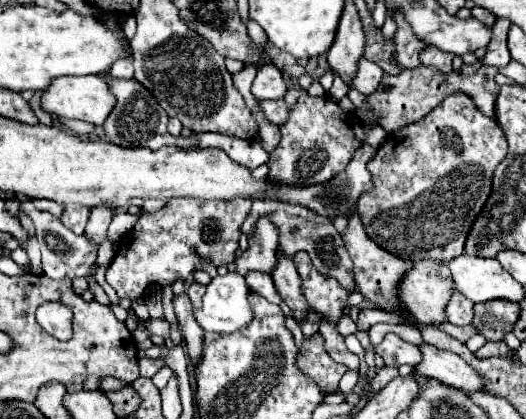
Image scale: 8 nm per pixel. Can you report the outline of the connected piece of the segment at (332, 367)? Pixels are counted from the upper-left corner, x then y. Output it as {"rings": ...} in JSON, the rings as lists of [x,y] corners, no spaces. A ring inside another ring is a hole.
{"rings":[[[315,333],[315,335],[303,339],[295,365],[297,365],[297,369],[301,369],[301,373],[311,377],[319,385],[321,393],[325,393],[325,395],[337,393],[339,379],[347,373],[347,367],[335,363],[329,357],[329,353],[325,351],[325,341],[323,341],[321,333]]]}

